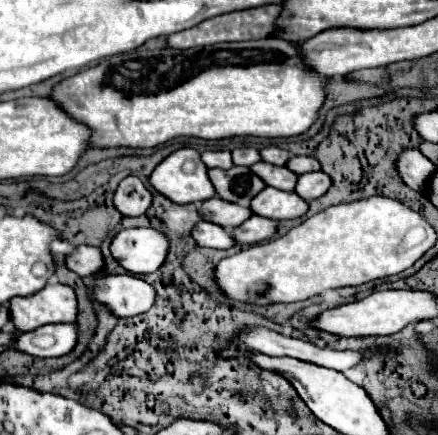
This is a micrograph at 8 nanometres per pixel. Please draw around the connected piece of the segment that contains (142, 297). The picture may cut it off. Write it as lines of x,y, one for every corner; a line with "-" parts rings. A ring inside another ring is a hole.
128,273
102,275
96,279
94,299
122,319
146,313
154,303
154,287

